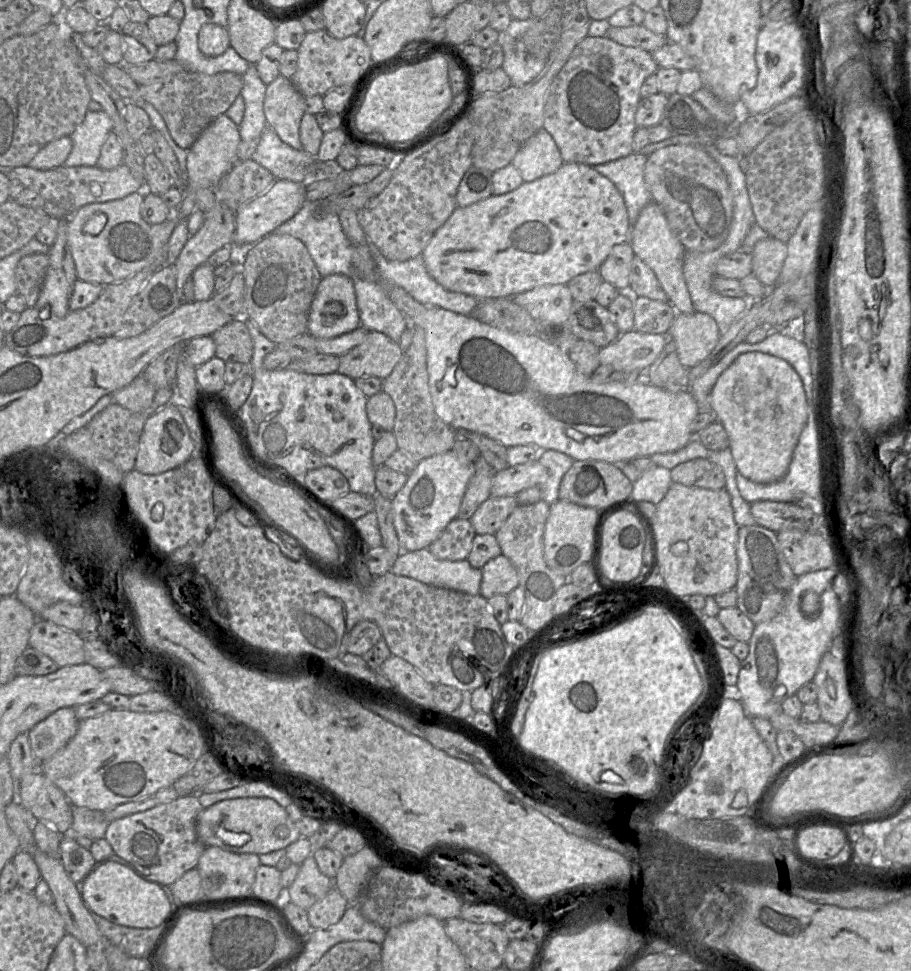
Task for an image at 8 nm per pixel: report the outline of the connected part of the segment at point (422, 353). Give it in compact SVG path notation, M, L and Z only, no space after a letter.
M419 326L412 327L412 342L390 375L382 381L382 391L391 397L395 405L395 423L391 432L398 449L419 462L451 450L457 438L456 431L445 424L434 410L428 387L425 333Z

